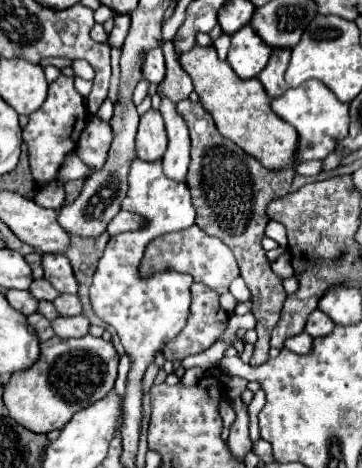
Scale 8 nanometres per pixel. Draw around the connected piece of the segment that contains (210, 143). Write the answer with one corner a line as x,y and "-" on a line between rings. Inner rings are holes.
182,100
176,104
176,110
184,116
192,140
192,162
186,184
192,192
192,204
196,208
196,224
206,234
218,236
234,252
240,266
240,274
252,294
250,302
252,302
252,314
256,318
258,340
250,364
258,366
268,360
270,332
280,318
282,304
286,298
282,278
272,272
266,252
260,246
260,240
264,238
264,226
268,224
266,206
272,198
290,192
290,184
296,172
292,168
282,168
282,170
264,168
254,156
246,154
234,142
222,138
218,128
214,126
212,116
198,102

